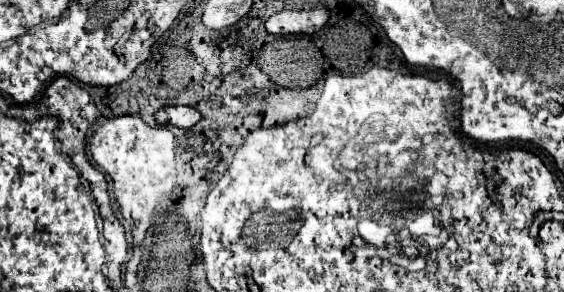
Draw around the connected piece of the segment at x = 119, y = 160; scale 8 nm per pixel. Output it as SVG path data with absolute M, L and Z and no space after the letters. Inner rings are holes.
M118 116L102 124L92 134L90 152L96 164L106 170L114 180L114 194L122 216L132 220L132 238L136 240L136 250L146 244L146 232L152 226L152 216L164 208L176 190L176 164L174 164L176 138L165 127L148 126L142 118Z

